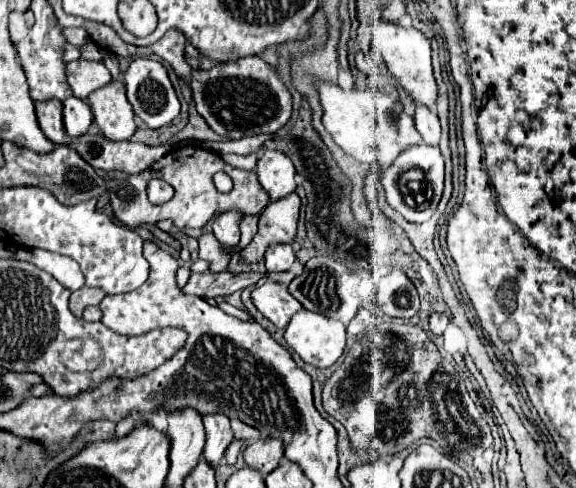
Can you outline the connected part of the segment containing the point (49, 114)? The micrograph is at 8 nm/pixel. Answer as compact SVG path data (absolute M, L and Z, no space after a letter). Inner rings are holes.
M46 99L46 101L34 101L34 107L44 135L56 145L60 145L66 137L62 125L62 103L58 99Z

